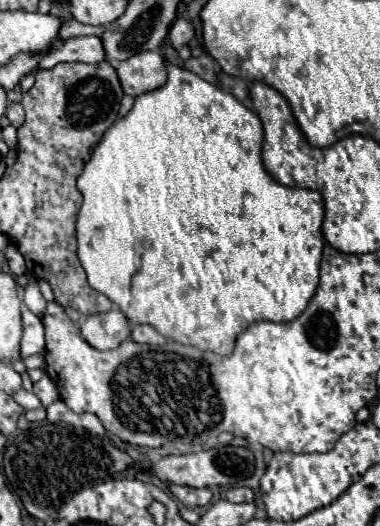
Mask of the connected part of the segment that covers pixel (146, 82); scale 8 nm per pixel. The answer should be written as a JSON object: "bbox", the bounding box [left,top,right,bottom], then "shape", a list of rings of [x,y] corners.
{"bbox":[117,50,167,96],"shape":[[[159,50],[139,52],[129,60],[119,62],[117,74],[123,86],[123,92],[129,96],[141,96],[145,92],[157,90],[167,80],[167,60]]]}

